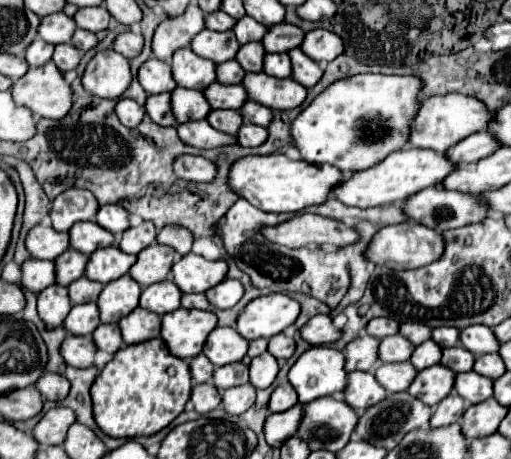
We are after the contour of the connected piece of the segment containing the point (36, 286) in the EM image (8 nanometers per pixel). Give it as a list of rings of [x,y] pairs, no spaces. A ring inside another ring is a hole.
[[[30,258],[20,268],[22,268],[20,284],[26,290],[32,290],[34,294],[38,294],[46,286],[54,284],[54,262],[42,262],[42,260]]]

